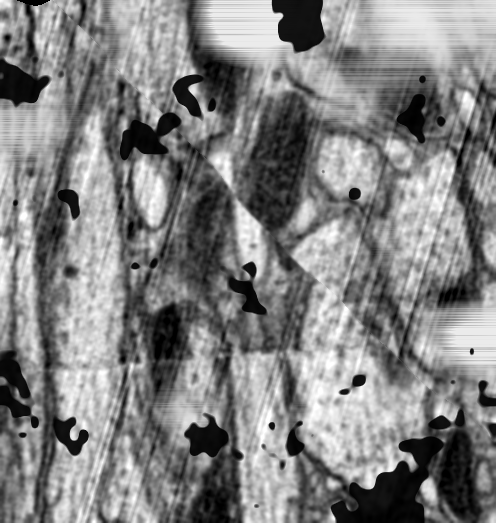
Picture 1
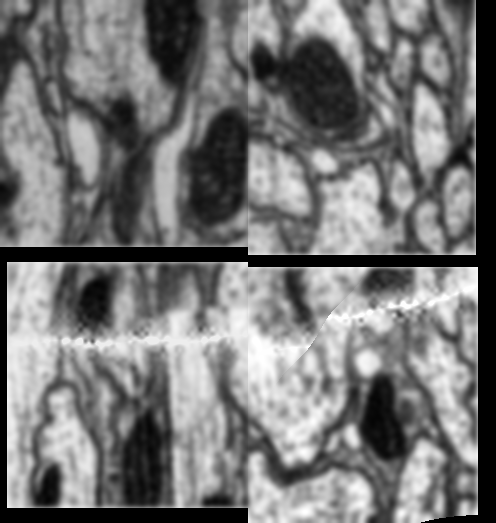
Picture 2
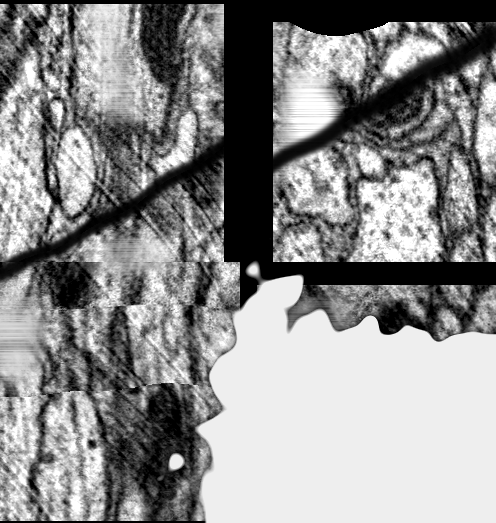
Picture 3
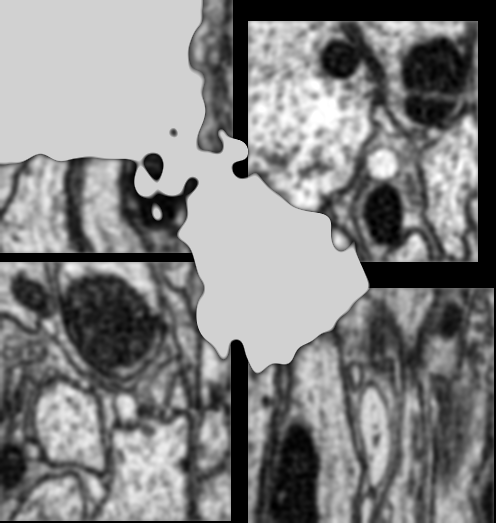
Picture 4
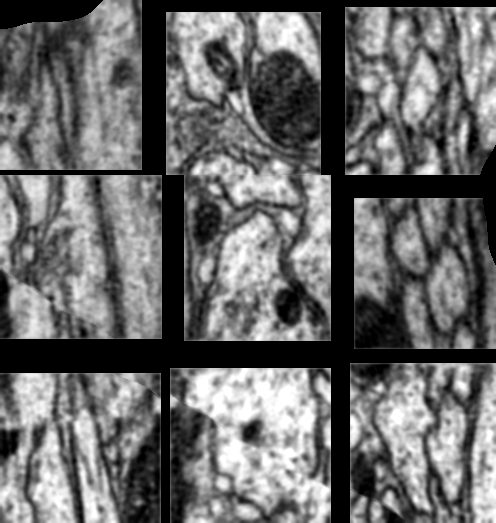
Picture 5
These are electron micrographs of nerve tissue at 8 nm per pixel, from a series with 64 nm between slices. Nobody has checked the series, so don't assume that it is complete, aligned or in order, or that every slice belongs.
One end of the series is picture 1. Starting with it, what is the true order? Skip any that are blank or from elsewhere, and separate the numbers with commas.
1, 2, 3, 4, 5

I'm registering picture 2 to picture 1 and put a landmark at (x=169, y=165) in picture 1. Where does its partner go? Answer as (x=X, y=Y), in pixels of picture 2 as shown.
(x=99, y=128)

